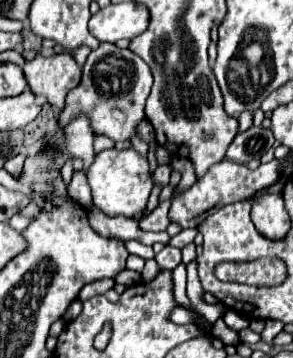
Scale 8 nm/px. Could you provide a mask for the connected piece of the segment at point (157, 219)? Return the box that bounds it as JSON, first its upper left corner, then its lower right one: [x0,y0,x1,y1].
[138,200,170,232]

